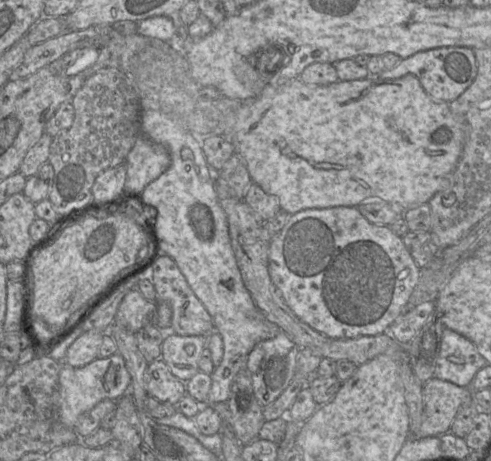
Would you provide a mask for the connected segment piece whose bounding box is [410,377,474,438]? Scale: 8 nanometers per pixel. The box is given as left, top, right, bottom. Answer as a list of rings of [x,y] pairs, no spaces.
[[[433,377],[423,384],[423,400],[424,421],[410,437],[424,438],[449,432],[462,405],[474,400],[474,391]]]

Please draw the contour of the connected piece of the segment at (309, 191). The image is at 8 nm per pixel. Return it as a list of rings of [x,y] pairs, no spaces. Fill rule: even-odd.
[[[406,74],[397,79],[372,76],[367,78],[341,81],[324,86],[307,85],[300,78],[278,86],[267,86],[258,96],[243,100],[236,125],[233,130],[232,144],[235,153],[242,157],[249,171],[252,182],[258,184],[267,194],[273,195],[282,211],[292,215],[305,209],[323,209],[339,206],[357,207],[369,200],[382,200],[400,205],[404,211],[428,202],[437,192],[448,188],[466,139],[466,126],[459,123],[451,113],[449,104],[431,98],[422,88],[413,74]]]

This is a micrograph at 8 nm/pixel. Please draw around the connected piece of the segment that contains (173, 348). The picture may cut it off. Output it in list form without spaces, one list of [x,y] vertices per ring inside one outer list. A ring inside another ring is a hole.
[[[168,331],[161,345],[161,359],[169,367],[171,373],[180,380],[190,380],[199,371],[199,358],[207,346],[207,336],[180,336]],[[193,345],[193,354],[188,355],[185,347]]]

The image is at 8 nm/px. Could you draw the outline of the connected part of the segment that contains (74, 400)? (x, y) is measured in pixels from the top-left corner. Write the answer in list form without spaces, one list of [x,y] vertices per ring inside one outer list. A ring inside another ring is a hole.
[[[116,353],[107,358],[97,358],[83,367],[63,364],[59,372],[56,415],[65,426],[75,429],[82,414],[104,399],[118,400],[131,386],[131,376],[123,357]]]

